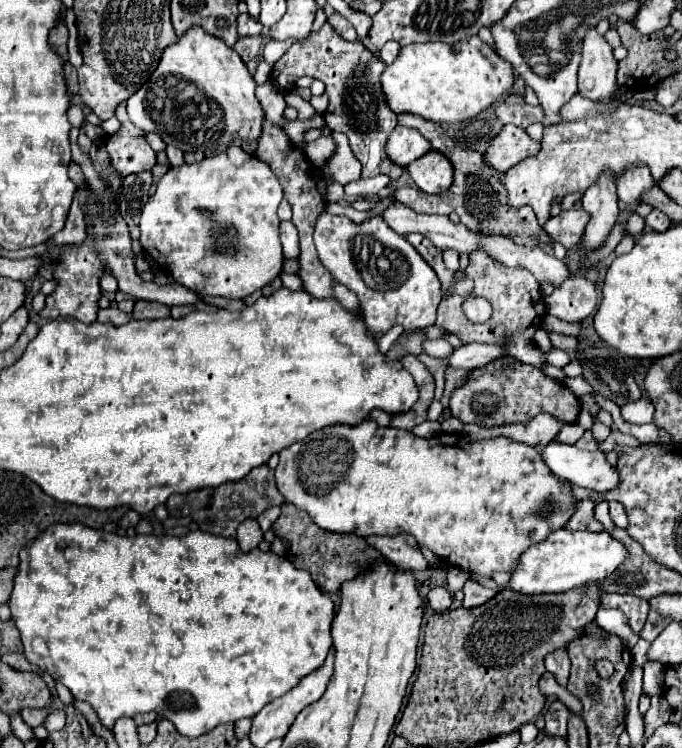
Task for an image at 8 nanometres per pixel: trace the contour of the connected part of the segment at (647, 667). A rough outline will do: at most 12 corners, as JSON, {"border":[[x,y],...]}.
{"border":[[654,661],[643,666],[646,695],[659,695],[665,666]]}

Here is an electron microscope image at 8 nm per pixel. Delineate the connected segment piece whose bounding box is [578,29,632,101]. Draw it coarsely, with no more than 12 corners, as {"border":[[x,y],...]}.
{"border":[[596,29],[582,41],[578,93],[592,101],[632,95],[618,61]]}

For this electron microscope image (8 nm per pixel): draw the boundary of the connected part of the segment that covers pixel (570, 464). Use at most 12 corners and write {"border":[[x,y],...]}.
{"border":[[558,439],[536,445],[554,475],[604,493],[618,473],[602,451]]}

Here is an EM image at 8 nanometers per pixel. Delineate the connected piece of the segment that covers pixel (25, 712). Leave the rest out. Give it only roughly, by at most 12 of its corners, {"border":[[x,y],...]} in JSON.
{"border":[[22,709],[20,715],[30,725],[42,725],[46,711]]}

